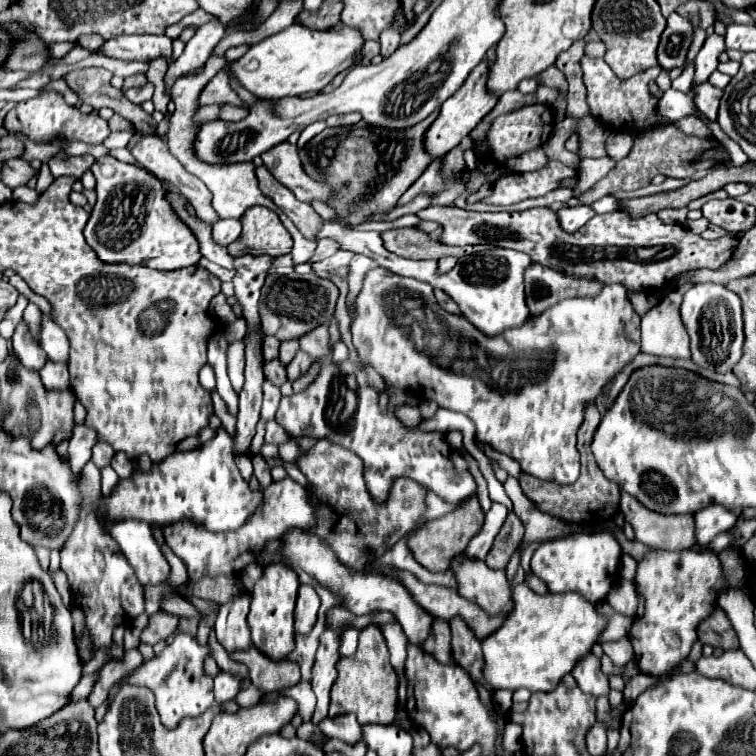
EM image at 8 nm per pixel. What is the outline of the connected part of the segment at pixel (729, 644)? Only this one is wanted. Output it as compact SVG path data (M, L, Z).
M718 606L712 612L712 618L706 618L700 624L698 638L700 638L700 642L710 644L714 648L722 648L722 650L738 650L740 648L736 630L732 628L726 612Z

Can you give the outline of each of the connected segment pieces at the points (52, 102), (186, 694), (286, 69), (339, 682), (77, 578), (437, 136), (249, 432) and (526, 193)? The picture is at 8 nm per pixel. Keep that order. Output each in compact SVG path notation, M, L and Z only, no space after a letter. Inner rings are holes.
M40 92L36 98L18 102L6 116L4 120L6 130L10 132L22 132L26 138L34 140L34 142L52 142L54 134L62 132L68 138L76 138L88 144L102 144L102 140L110 134L108 122L102 120L96 112L90 114L82 114L76 106L70 106L64 102L62 94L58 92Z
M178 632L174 642L166 646L160 656L152 658L128 676L128 684L148 686L156 694L156 710L162 716L162 724L174 728L182 718L194 718L212 708L212 678L202 670L202 662L208 654L212 656L210 646L200 646L192 634Z
M292 24L278 34L250 46L250 50L230 66L238 82L254 96L276 100L284 96L320 92L340 72L348 70L356 62L356 54L362 50L362 46L364 38L358 28L344 26L342 30L312 30L300 24Z
M368 626L360 632L358 650L352 658L340 658L338 662L338 678L332 686L330 714L348 714L354 712L360 724L392 724L396 716L398 704L398 676L390 664L390 654L386 648L386 640L376 626Z
M88 462L82 468L80 496L80 518L60 550L60 568L68 574L76 600L80 604L88 604L84 610L86 626L90 628L94 650L98 650L110 648L112 630L118 624L124 624L126 618L134 618L136 614L144 612L144 594L132 566L128 566L124 554L116 550L116 542L112 542L112 538L104 534L104 528L96 520L95 509L101 496L101 472L94 466L94 462Z
M488 60L480 62L480 66L476 66L476 70L472 70L472 74L468 76L468 82L464 82L464 86L460 86L460 90L442 104L438 118L426 132L426 142L424 142L426 150L432 156L444 156L454 146L458 146L460 140L466 138L470 134L470 130L496 106L498 96L488 92L486 80L488 80Z
M244 338L246 344L246 384L242 388L238 416L236 416L236 434L234 434L234 454L246 454L250 448L250 440L256 434L256 424L260 420L260 406L262 406L262 354L258 338Z
M548 158L548 164L540 170L512 172L512 174L500 176L492 186L492 194L480 202L494 204L494 206L510 206L526 198L538 198L552 190L558 190L562 188L564 180L570 180L576 176L578 174L574 168Z

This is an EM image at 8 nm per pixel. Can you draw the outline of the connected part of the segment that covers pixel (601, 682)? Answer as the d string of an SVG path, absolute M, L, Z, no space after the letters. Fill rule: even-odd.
M594 654L584 658L584 662L580 662L580 666L576 666L572 676L576 678L580 690L586 694L600 698L600 696L608 696L608 692L610 692L608 678L600 670L600 658Z

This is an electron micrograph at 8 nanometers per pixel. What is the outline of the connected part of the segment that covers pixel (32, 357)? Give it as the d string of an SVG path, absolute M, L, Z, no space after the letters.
M20 322L14 330L12 336L12 352L18 358L18 362L28 368L28 370L40 370L44 366L44 362L48 360L44 350L40 350L40 346L34 342L30 328L26 326L26 322Z

